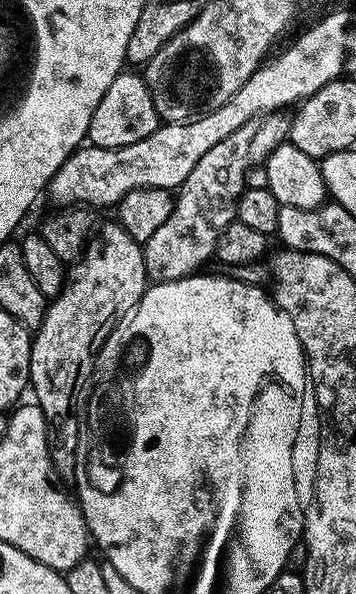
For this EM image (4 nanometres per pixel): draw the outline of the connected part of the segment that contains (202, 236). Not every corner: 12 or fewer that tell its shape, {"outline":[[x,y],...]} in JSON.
{"outline":[[266,112],[193,166],[169,218],[142,241],[148,281],[196,275],[229,208],[288,139]]}

